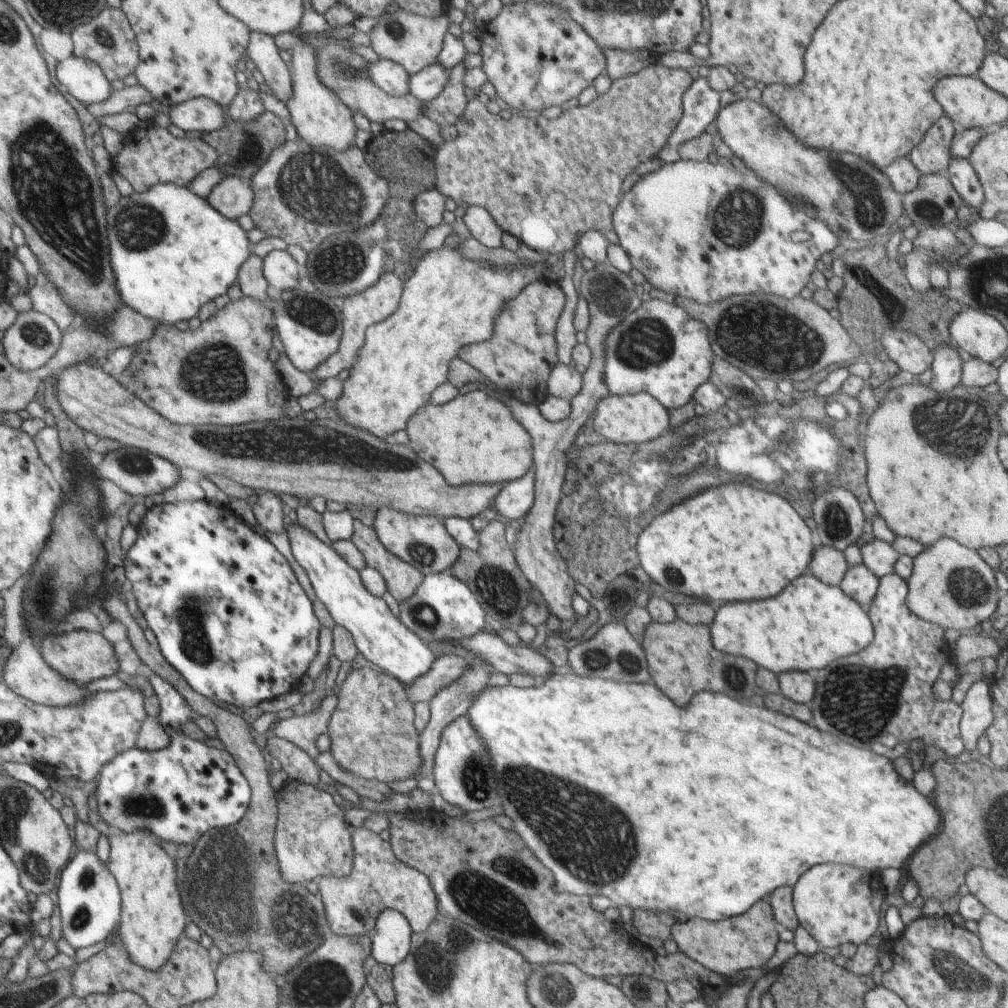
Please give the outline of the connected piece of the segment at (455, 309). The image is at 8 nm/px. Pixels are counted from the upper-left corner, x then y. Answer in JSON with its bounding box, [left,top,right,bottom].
[335,246,549,440]

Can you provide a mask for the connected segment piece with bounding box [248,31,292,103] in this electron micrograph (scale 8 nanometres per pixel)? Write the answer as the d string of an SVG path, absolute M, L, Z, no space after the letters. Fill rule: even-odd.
M251 31L248 45L248 58L256 64L264 77L265 84L272 96L282 102L288 102L292 96L292 76L290 66L280 57L274 37L269 34Z

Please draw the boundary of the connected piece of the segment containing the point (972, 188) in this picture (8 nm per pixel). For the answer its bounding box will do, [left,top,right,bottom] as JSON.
[945,158,984,209]

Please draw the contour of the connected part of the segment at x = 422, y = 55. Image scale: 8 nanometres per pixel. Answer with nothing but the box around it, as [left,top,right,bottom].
[369,9,449,75]

